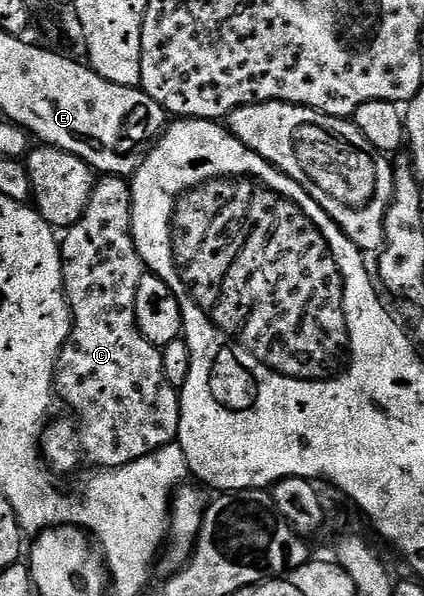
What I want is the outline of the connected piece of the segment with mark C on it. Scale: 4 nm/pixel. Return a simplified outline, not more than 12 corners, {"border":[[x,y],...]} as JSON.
{"border":[[99,176],[60,244],[72,324],[55,474],[175,444],[179,390],[136,323],[130,181]]}

